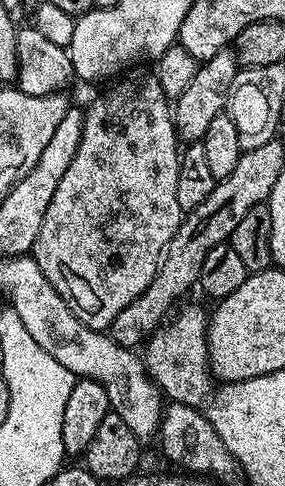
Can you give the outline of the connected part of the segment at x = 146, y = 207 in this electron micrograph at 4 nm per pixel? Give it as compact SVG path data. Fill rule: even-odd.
M156 76L113 85L102 97L94 99L93 106L85 109L79 151L75 151L71 167L63 171L55 196L47 203L47 215L43 215L43 227L39 227L31 255L39 263L39 271L47 275L47 283L51 283L67 307L71 307L73 314L87 323L87 327L108 330L115 315L119 315L131 299L143 295L151 279L155 279L165 250L183 220L178 198L180 162L171 101Z

